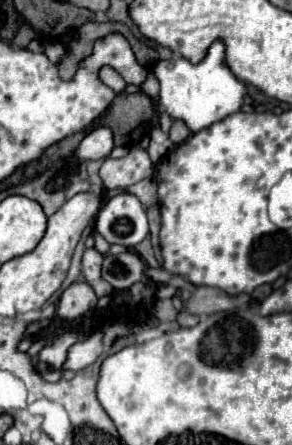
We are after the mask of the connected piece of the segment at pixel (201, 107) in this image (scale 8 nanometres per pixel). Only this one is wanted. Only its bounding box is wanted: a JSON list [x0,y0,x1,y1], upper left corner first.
[154,40,248,134]

